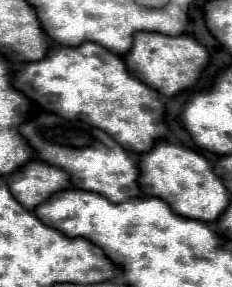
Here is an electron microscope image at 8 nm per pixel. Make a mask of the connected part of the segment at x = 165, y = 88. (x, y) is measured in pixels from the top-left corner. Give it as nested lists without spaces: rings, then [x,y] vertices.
[[[139,31],[133,35],[133,47],[123,55],[127,71],[133,77],[139,77],[147,87],[155,89],[163,97],[173,97],[189,87],[201,77],[203,67],[209,63],[209,53],[203,45],[199,45],[191,35],[163,35]]]

